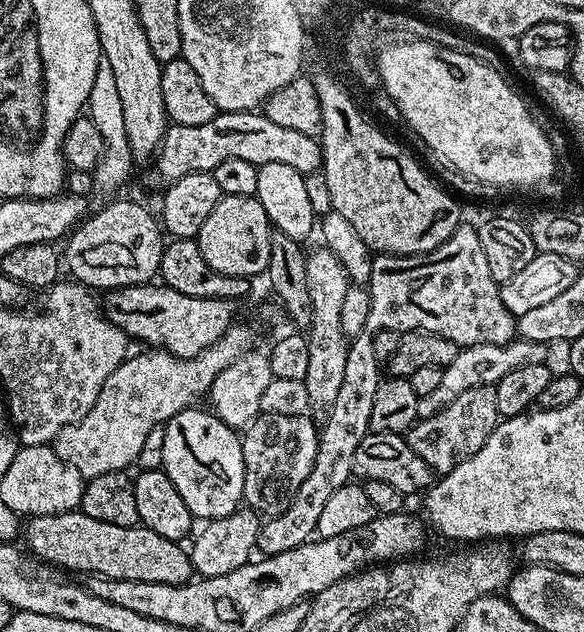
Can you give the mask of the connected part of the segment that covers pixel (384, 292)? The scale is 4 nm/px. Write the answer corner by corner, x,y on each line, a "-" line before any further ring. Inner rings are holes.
468,224
457,230
439,248
426,254
377,254
372,259
367,285
371,312
367,312
366,333
352,339
347,352
343,384
335,404
324,415
317,435
315,464
307,480
299,484
295,500
279,516
265,518
257,534
257,550
268,556
291,552
316,535
319,515
332,494
350,485
354,477
355,448
371,433
371,403
377,391
378,367
373,357
373,336
379,330
426,330
447,336
458,348
475,344
507,344
517,334
515,315
501,299
499,283
487,268
487,256
477,230

